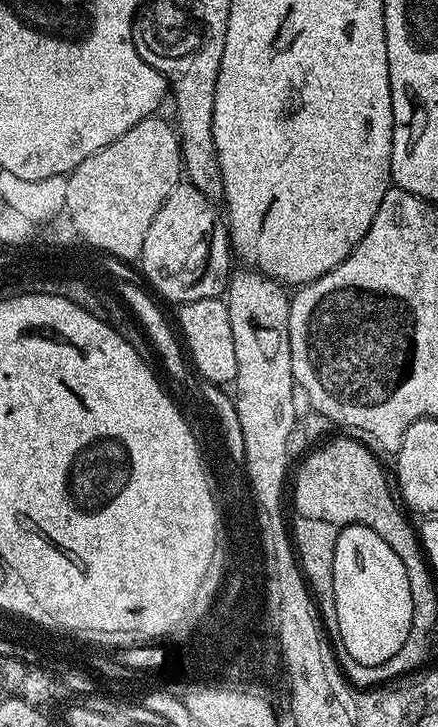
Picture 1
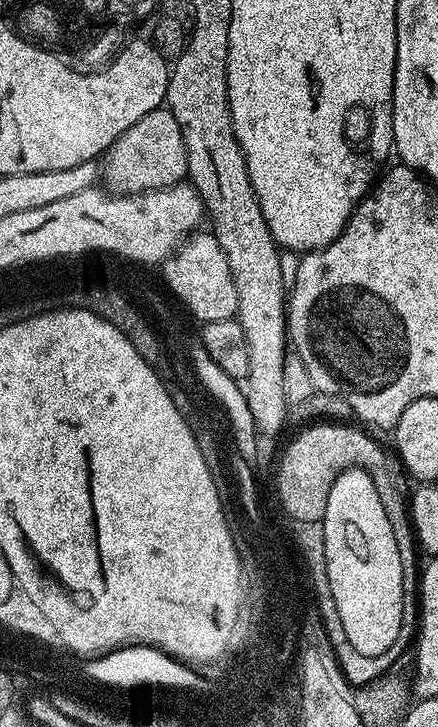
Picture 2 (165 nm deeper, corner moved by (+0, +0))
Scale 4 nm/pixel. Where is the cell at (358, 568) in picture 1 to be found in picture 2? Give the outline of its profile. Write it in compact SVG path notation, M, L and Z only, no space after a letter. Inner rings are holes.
M345 468L336 475L329 490L330 498L322 500L322 523L334 610L342 618L342 630L350 646L363 656L377 656L393 647L400 629L404 571L398 542L394 542L386 506L382 506L382 498L378 498L366 469Z

